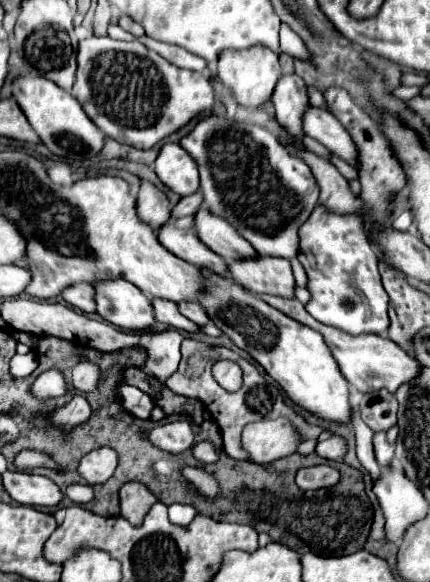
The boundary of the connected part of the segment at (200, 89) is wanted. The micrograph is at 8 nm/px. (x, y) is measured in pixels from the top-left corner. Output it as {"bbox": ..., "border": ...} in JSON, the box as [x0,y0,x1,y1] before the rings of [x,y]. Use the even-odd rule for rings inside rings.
{"bbox":[71,37,215,149],"border":[[[111,37],[79,41],[71,95],[107,137],[137,149],[153,147],[159,139],[187,125],[201,111],[211,111],[215,103],[207,75],[171,65],[137,39],[127,43]]]}

